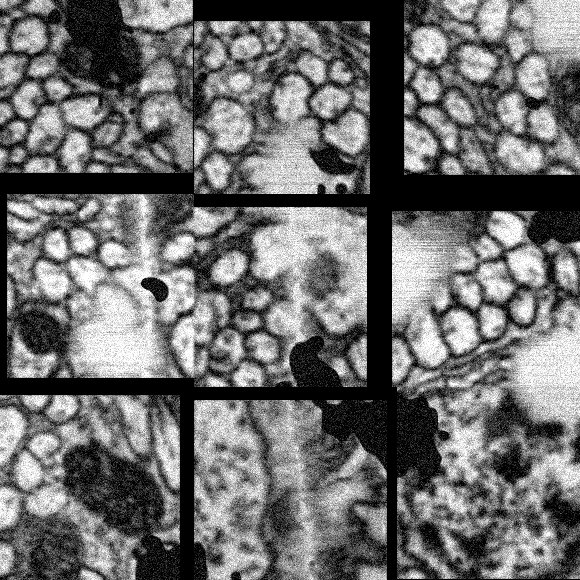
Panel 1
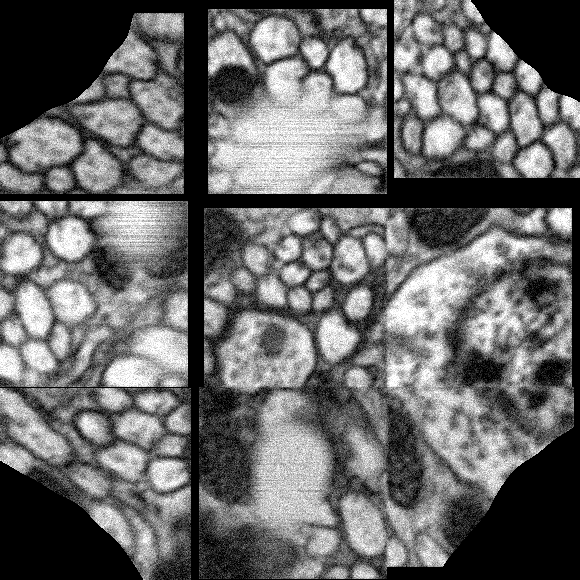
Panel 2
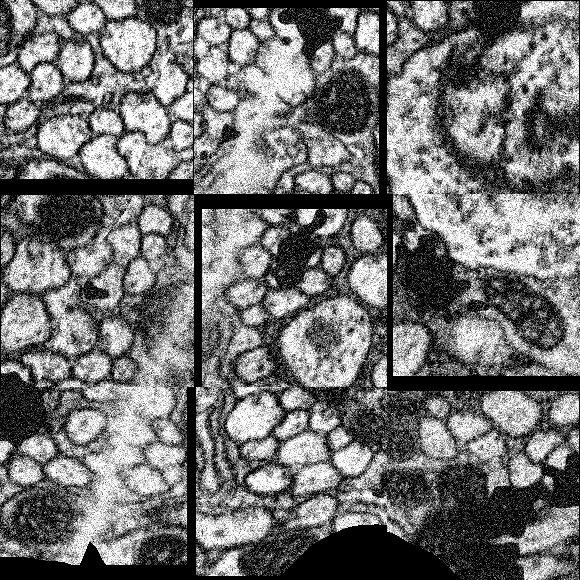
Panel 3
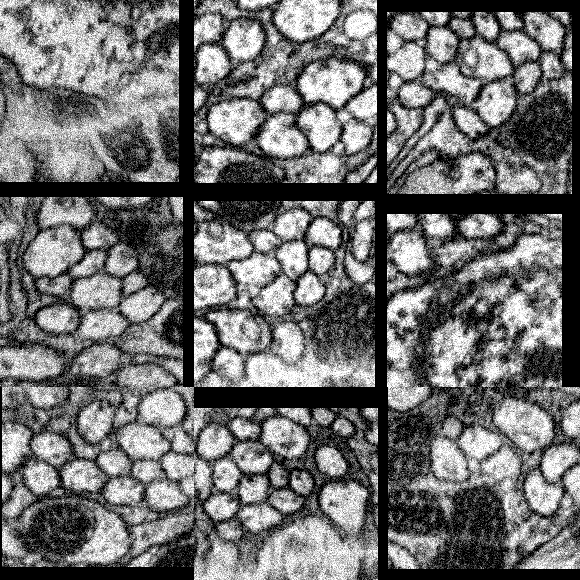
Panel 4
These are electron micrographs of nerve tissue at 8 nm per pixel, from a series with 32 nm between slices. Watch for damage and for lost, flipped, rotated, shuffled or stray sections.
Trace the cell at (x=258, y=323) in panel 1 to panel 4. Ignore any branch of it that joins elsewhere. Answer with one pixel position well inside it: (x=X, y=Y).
(x=278, y=476)

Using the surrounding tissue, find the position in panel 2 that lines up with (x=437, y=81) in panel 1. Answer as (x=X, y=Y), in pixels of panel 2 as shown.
(x=43, y=209)

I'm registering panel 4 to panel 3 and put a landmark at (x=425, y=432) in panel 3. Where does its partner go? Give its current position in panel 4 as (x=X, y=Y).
(x=435, y=452)

